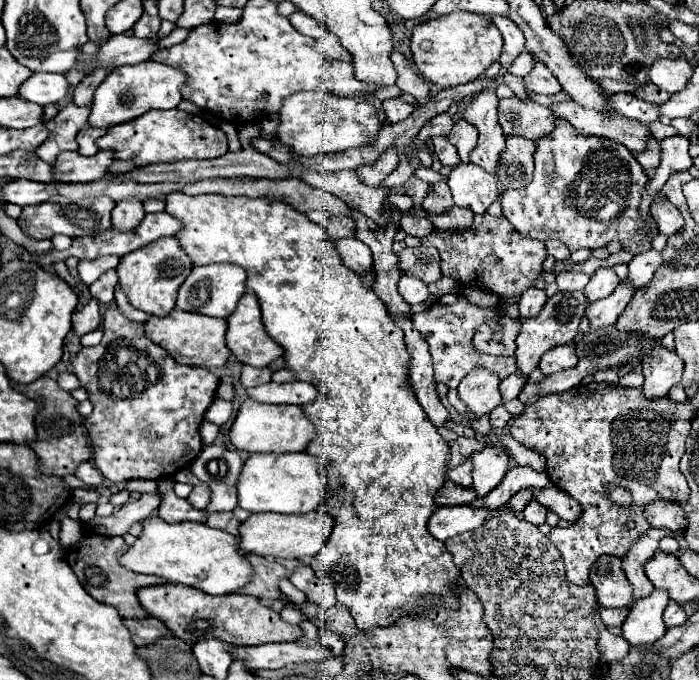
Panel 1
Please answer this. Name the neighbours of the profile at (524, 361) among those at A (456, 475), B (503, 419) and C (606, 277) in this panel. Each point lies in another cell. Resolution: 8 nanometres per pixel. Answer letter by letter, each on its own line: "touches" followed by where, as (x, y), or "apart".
A: apart
B: apart
C: touches (585, 297)

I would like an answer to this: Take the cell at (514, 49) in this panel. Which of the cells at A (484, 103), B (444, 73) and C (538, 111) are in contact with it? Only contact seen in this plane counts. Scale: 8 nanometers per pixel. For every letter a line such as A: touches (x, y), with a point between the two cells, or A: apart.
A: apart
B: touches (500, 34)
C: apart

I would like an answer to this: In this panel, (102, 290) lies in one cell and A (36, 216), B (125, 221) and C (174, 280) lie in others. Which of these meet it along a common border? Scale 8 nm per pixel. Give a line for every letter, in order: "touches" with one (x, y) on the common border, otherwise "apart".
A: apart
B: apart
C: touches (117, 276)

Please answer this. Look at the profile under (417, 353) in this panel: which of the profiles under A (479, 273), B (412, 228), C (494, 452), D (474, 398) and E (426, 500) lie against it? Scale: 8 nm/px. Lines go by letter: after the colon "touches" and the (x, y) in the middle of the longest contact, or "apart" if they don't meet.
A: apart
B: apart
C: apart
D: apart
E: touches (406, 371)

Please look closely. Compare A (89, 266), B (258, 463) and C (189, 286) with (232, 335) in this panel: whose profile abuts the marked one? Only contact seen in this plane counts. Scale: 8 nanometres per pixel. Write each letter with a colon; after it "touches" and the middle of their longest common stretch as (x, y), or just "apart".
A: apart
B: apart
C: touches (236, 305)

